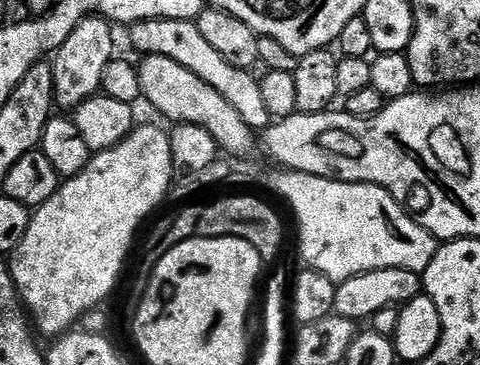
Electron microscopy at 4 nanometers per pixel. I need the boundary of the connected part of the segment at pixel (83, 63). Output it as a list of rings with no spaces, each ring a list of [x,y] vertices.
[[[86,17],[76,27],[76,31],[72,31],[68,39],[64,39],[57,53],[53,54],[54,104],[59,110],[76,110],[88,99],[99,96],[104,79],[104,67],[108,67],[108,63],[115,56],[113,31],[115,32],[111,22],[106,18]]]

